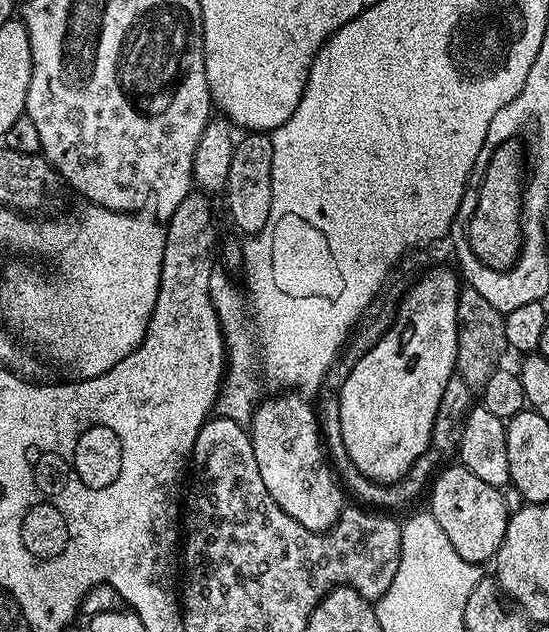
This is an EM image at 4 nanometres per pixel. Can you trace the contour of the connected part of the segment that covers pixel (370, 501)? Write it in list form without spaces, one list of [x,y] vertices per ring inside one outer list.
[[[339,365],[339,367],[330,366],[325,374],[325,379],[315,395],[318,430],[321,433],[322,442],[330,464],[338,478],[342,481],[346,492],[348,494],[350,492],[356,498],[354,500],[364,506],[391,511],[394,510],[393,507],[403,507],[415,500],[421,493],[423,495],[428,485],[432,482],[432,478],[428,477],[428,475],[413,475],[413,472],[409,470],[398,482],[383,484],[374,482],[373,479],[367,478],[365,474],[361,474],[355,469],[355,463],[351,461],[351,457],[347,454],[346,446],[343,444],[338,399],[343,381],[350,375],[352,368],[345,367],[345,365]]]

